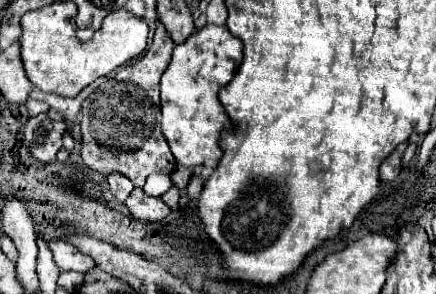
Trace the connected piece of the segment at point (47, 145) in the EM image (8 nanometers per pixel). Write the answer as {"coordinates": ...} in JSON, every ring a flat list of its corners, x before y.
{"coordinates":[[37,115,25,125,25,143,35,159,51,163,61,149,61,137,71,132,65,121,55,121,49,115]]}

